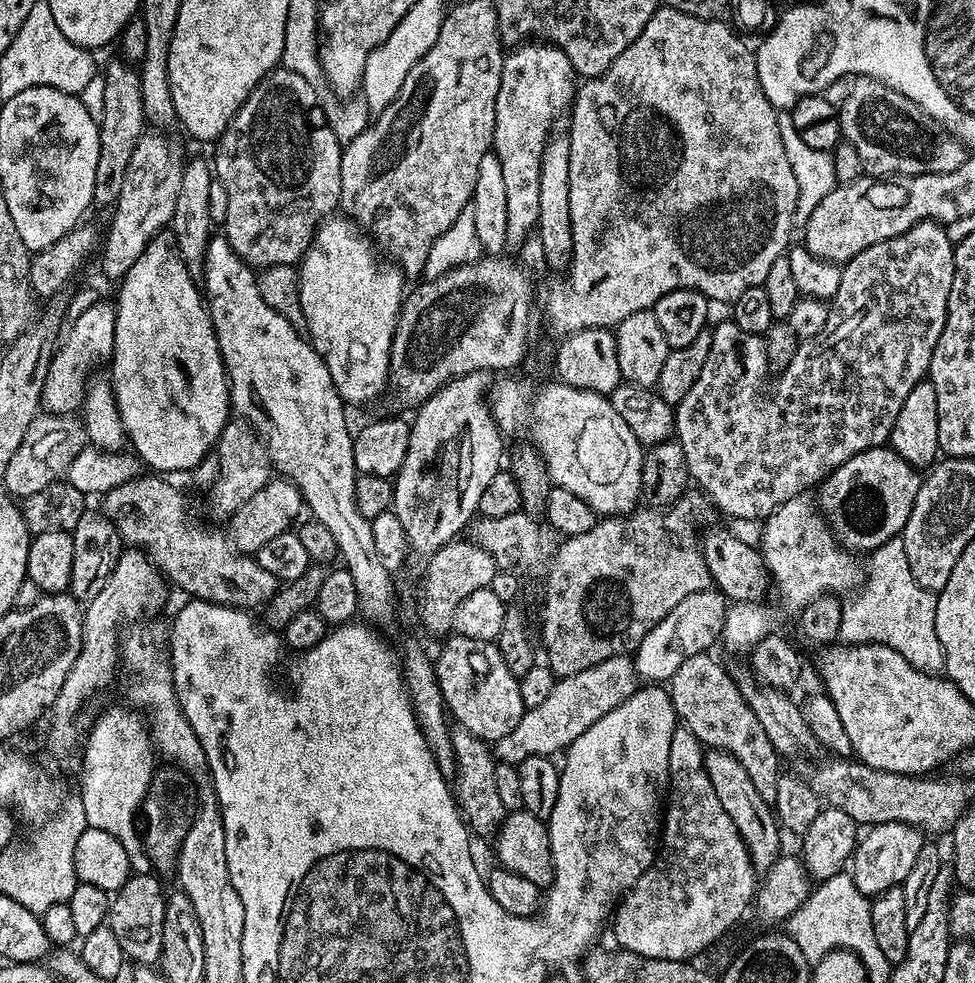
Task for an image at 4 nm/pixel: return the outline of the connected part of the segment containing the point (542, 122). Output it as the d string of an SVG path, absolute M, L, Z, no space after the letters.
M525 42L513 47L505 55L502 78L498 86L498 102L494 110L494 134L492 148L498 162L502 162L502 175L506 181L506 242L509 246L519 246L536 227L538 218L538 174L542 150L549 136L553 135L556 119L567 113L576 99L578 77L572 69L570 58L561 48L547 42Z

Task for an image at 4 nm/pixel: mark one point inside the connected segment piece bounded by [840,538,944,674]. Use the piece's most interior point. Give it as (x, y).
(891, 609)

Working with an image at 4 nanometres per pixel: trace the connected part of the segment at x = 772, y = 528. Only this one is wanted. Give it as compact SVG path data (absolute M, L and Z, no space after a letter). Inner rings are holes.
M798 495L793 500L787 500L781 508L776 509L771 516L763 521L762 555L764 565L768 568L771 583L780 591L780 596L793 610L806 607L814 598L825 594L851 593L861 583L862 568L856 565L857 557L845 550L832 535L827 520L818 511L817 505L804 500Z

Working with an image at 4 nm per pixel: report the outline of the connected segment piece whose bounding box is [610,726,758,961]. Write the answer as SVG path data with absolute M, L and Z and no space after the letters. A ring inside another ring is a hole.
M678 726L674 730L674 734L670 738L670 758L668 759L668 783L666 785L666 811L662 816L662 839L658 844L658 855L653 859L652 864L638 878L638 882L633 884L627 892L624 893L622 899L615 905L614 915L610 920L610 932L612 928L612 936L617 940L619 947L626 952L633 952L635 956L642 956L646 960L687 960L691 961L692 956L699 954L703 948L708 948L744 911L749 911L750 905L754 900L754 893L758 888L758 873L752 866L752 859L746 850L746 846L742 842L742 838L738 834L738 830L734 826L734 822L730 822L730 814L726 814L726 810L722 810L722 802L718 802L718 794L714 794L714 786L710 782L710 778L704 769L704 753L700 740L691 730L686 727Z

